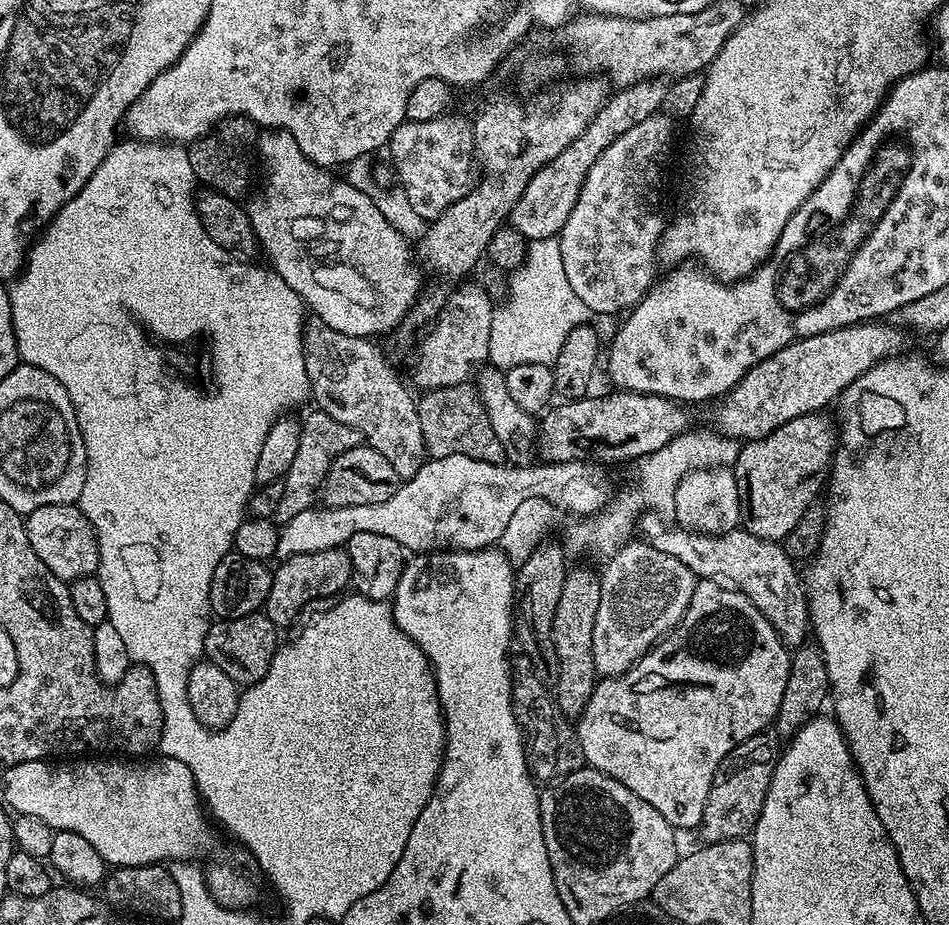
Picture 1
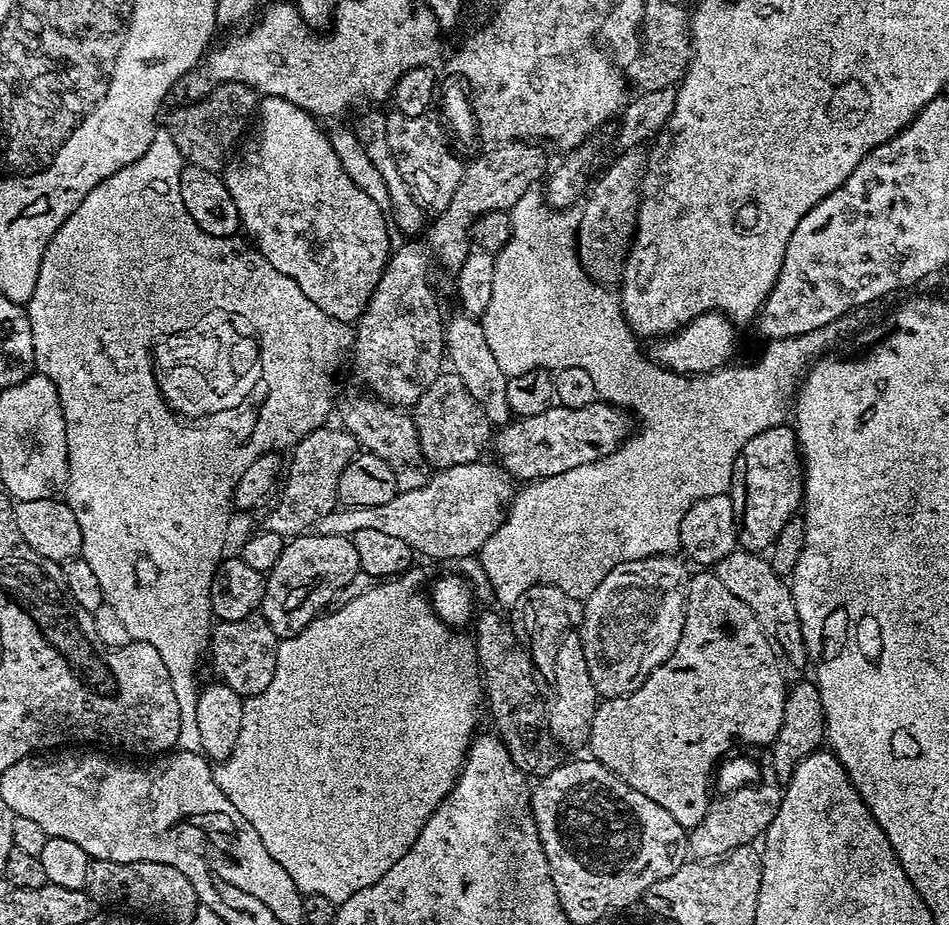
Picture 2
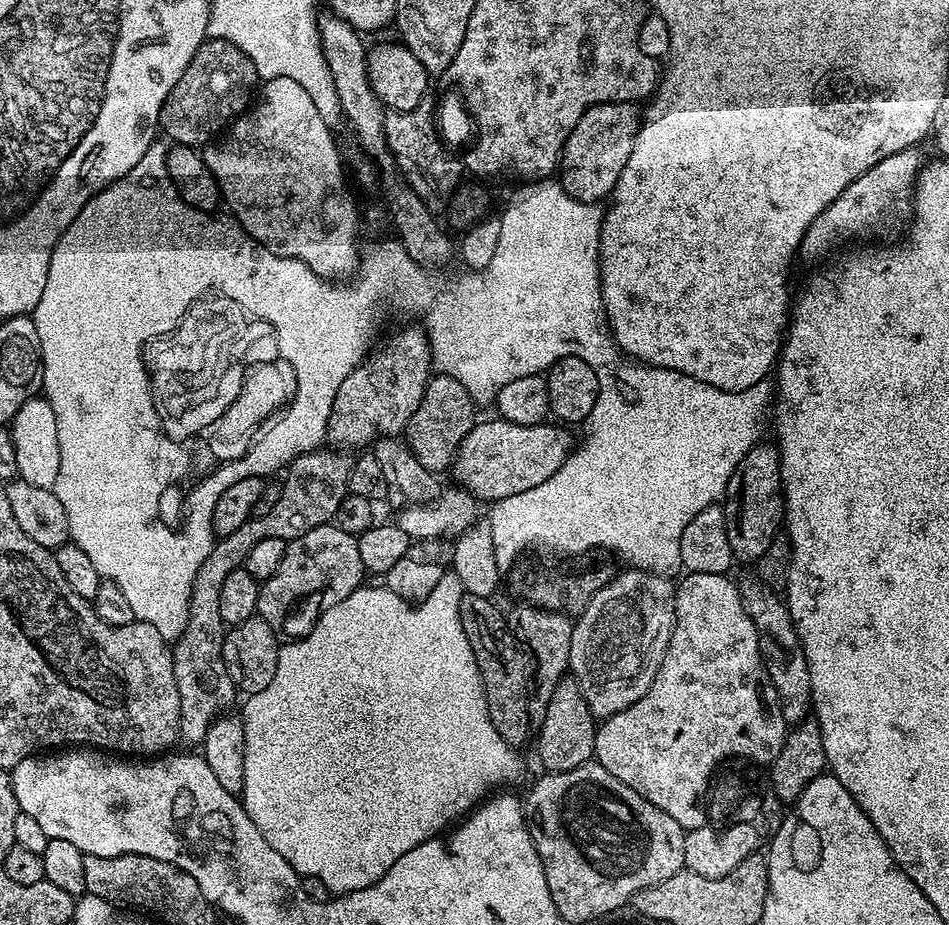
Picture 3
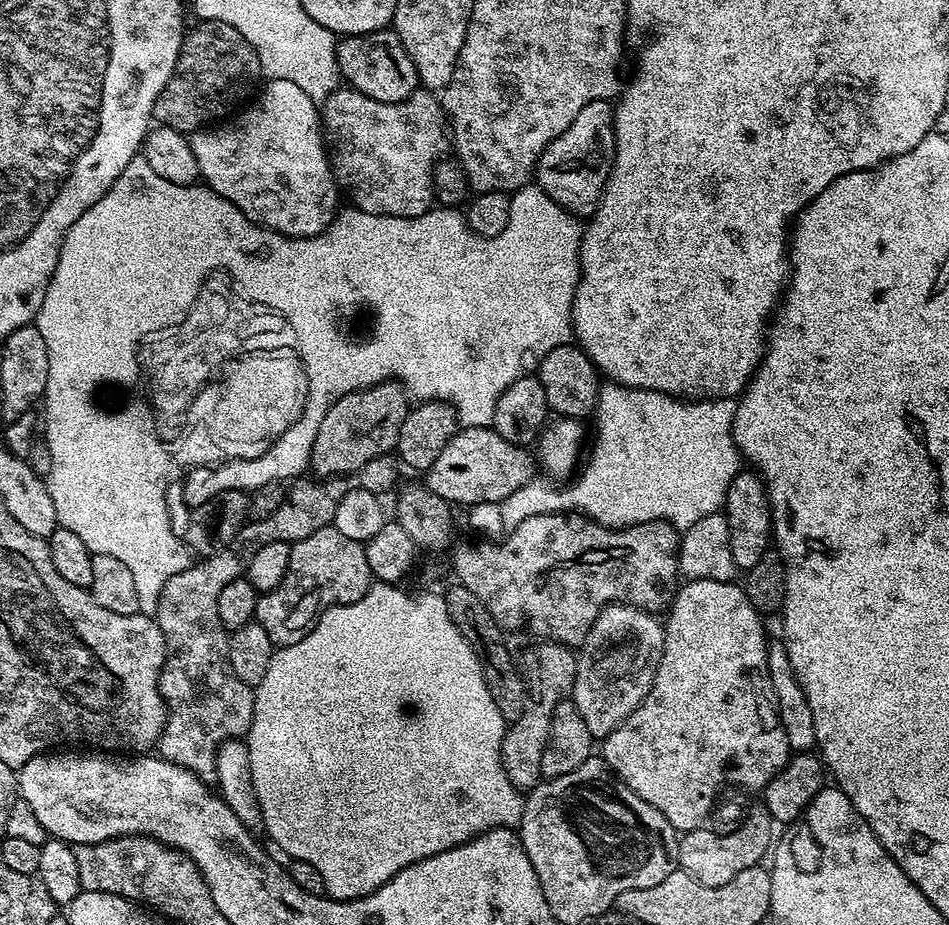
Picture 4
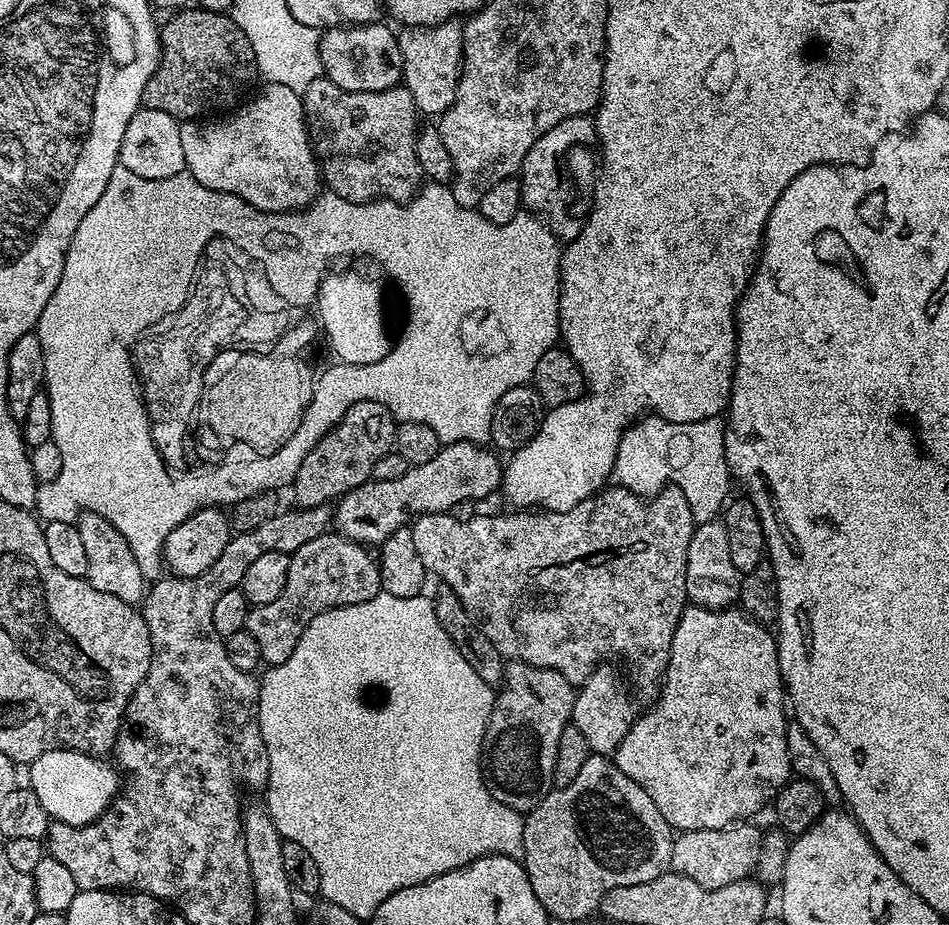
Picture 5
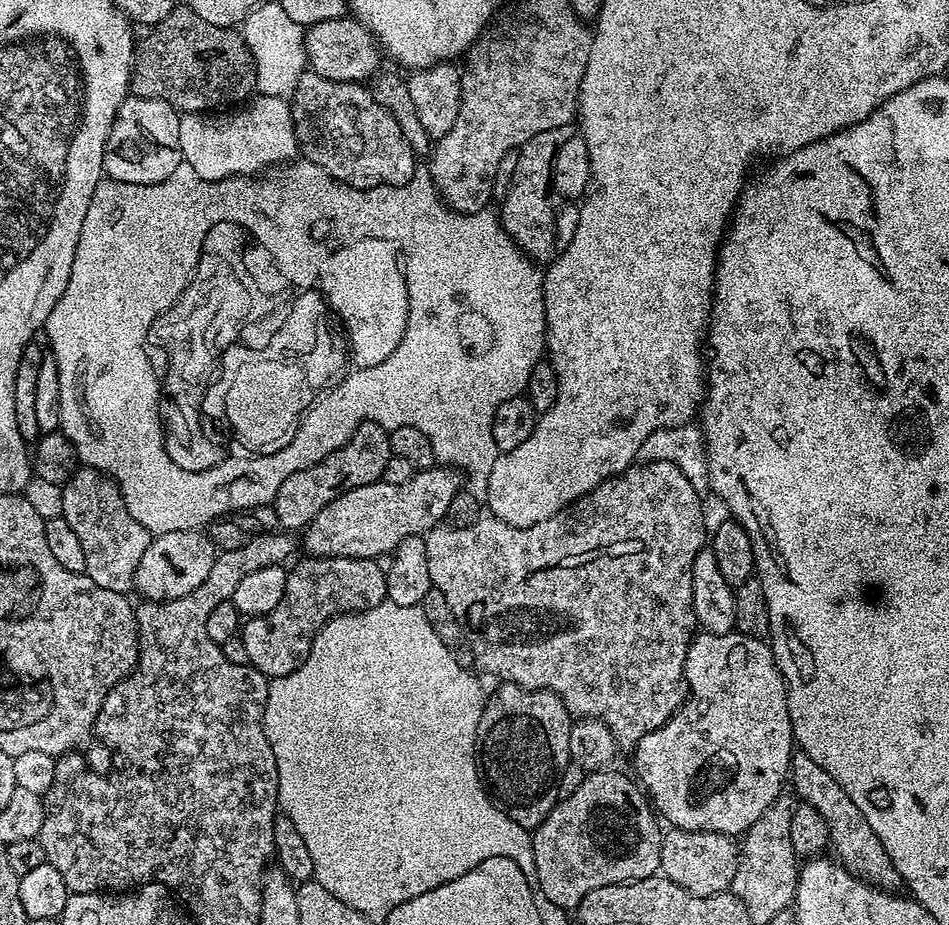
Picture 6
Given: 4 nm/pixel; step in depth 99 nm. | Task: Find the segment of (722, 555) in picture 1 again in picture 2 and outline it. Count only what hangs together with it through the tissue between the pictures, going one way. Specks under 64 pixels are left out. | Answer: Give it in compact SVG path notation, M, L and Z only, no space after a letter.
M743 550L731 552L715 564L714 574L718 582L722 582L722 586L726 586L730 594L734 594L734 598L742 598L742 602L750 606L750 614L758 618L758 626L762 626L766 638L776 649L789 673L800 672L804 667L809 667L806 642L802 638L802 622L798 622L792 589L789 581L779 576L770 566L767 555Z

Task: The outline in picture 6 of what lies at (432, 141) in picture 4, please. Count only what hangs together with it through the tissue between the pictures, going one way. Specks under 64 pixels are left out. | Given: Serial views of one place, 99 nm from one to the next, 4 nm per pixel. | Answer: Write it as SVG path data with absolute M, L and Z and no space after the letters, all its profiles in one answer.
M305 70L302 78L298 78L290 103L299 155L307 163L326 169L343 184L352 188L377 188L379 184L404 184L415 174L418 157L402 135L402 126L398 126L391 114L374 102L371 91L363 83L334 82L330 78L322 78L322 74Z

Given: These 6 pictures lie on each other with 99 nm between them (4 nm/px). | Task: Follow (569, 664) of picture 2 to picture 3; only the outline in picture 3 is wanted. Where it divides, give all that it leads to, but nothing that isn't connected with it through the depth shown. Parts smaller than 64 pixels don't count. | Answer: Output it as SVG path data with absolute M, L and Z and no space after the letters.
M565 678L551 685L552 693L548 696L548 705L544 708L544 717L540 720L540 737L536 740L536 752L544 763L543 771L565 772L589 763L596 751L597 717L593 716L582 690L575 680Z

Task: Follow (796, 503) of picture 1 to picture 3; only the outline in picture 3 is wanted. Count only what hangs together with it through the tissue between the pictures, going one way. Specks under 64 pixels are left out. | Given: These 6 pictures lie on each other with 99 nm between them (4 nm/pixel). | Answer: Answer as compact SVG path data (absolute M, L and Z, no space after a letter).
M757 442L738 462L722 500L724 525L730 550L737 561L755 562L778 539L784 518L784 494L780 487L780 453L765 442Z

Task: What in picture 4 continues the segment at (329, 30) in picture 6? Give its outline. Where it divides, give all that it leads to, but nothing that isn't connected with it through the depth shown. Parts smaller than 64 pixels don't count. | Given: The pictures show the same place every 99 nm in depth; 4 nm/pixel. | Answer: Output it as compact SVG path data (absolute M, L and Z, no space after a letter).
M391 30L371 32L368 36L345 36L337 43L336 61L347 87L366 94L378 102L407 100L418 87L414 62L402 42Z

